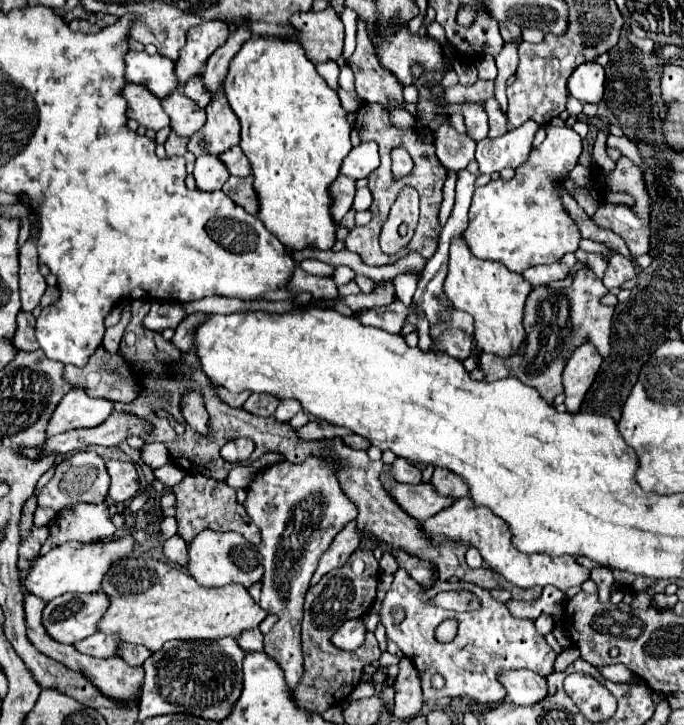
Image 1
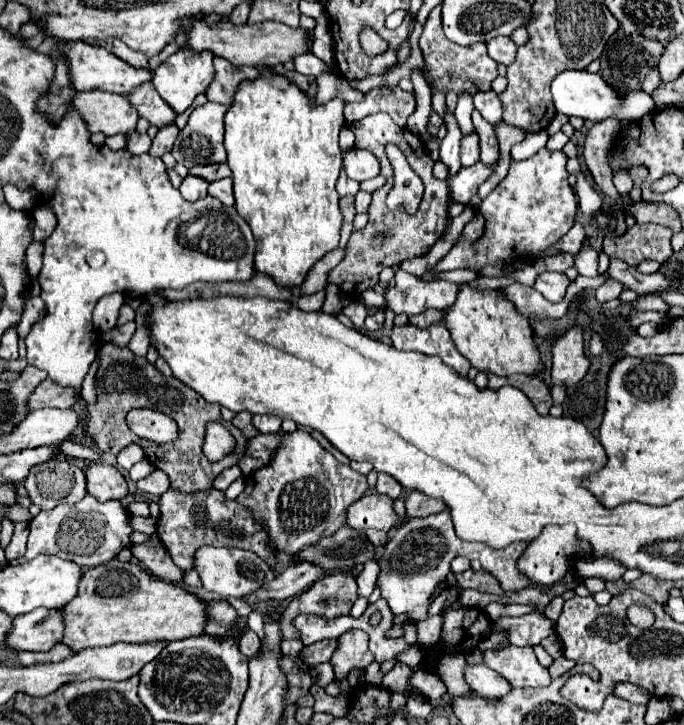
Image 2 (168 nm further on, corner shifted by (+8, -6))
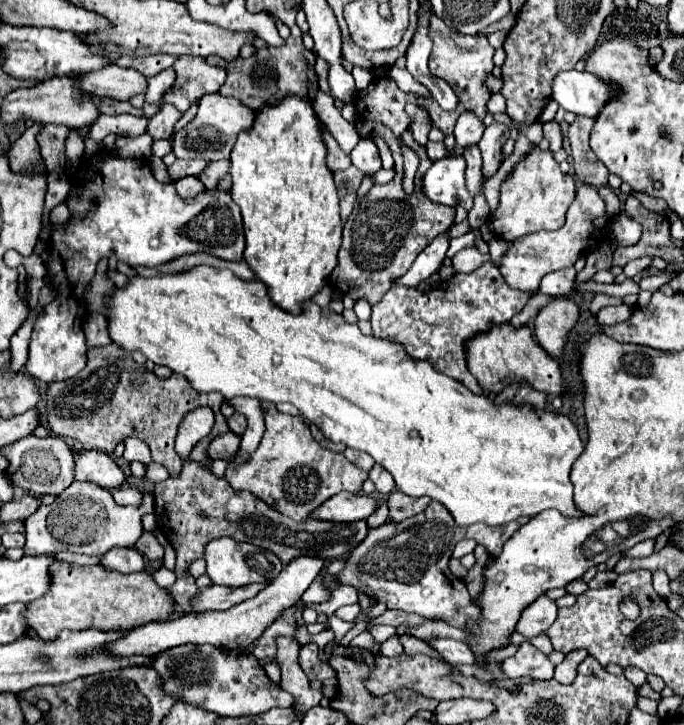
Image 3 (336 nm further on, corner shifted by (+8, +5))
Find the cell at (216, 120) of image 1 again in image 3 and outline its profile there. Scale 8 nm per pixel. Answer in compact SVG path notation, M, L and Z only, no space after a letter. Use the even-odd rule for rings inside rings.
M220 93L204 95L198 101L196 117L184 129L174 133L174 137L172 137L174 155L178 159L210 159L210 161L228 159L230 151L236 143L238 131L248 129L252 125L252 121L254 121L254 113L248 107L244 107L238 99L224 97Z

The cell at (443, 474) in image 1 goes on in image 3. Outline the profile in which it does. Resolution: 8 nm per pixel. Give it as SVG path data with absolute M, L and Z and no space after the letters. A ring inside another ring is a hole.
M392 491L390 499L388 499L388 507L390 507L390 519L392 521L402 521L408 519L420 511L424 511L428 507L432 499L430 497L408 497L406 493L400 491Z

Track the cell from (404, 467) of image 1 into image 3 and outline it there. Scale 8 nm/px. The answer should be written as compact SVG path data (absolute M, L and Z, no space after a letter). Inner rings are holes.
M374 465L370 471L370 479L376 485L376 491L382 495L388 495L394 491L394 481L392 475L382 467L382 465Z

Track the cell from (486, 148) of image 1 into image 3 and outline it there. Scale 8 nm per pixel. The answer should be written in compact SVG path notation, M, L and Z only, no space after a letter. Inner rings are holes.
M450 155L434 161L434 165L426 171L422 183L424 193L434 203L442 203L448 207L464 207L472 209L472 195L466 189L464 181L464 165L466 161L458 155Z

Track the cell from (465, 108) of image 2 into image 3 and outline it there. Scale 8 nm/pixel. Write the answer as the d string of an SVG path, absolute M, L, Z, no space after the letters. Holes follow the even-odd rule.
M462 113L456 121L456 129L454 129L454 137L458 145L472 145L478 143L480 137L484 133L484 123L474 115L474 113Z

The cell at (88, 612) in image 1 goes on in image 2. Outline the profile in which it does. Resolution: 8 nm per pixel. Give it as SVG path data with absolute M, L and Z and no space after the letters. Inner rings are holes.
M36 608L12 620L12 628L4 638L4 644L18 652L50 650L60 642L60 632L64 632L60 624L60 610Z

